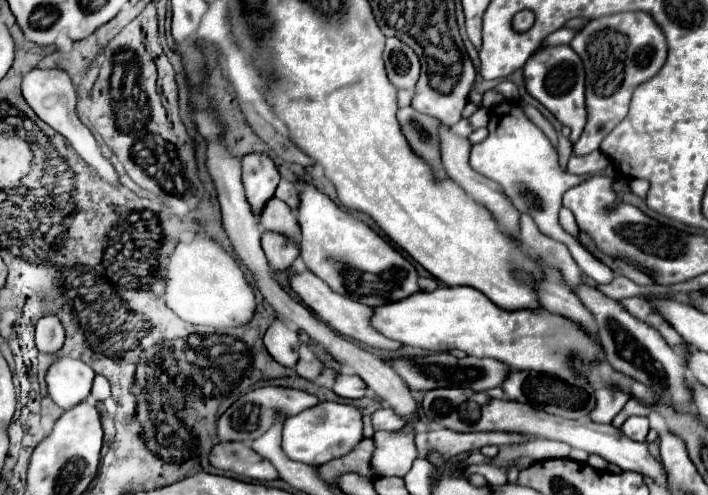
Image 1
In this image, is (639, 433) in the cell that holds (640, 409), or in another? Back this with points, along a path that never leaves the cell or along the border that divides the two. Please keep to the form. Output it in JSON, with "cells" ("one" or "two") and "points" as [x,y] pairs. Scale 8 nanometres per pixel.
{"cells":"two","points":[[620,429],[622,427],[622,424],[624,424],[624,422],[628,418],[631,418],[632,416],[650,417]]}

